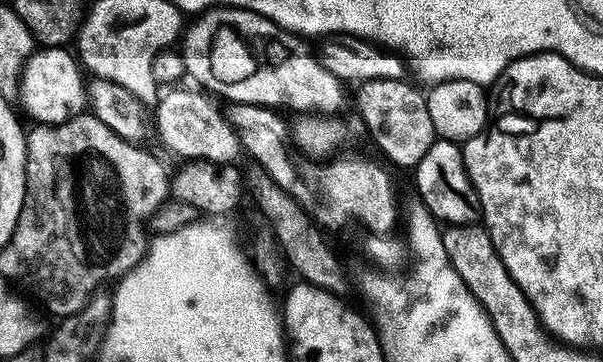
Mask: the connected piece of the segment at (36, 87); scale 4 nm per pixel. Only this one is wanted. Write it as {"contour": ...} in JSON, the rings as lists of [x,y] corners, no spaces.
{"contour":[[[45,47],[40,51],[34,52],[20,70],[19,98],[25,104],[26,111],[35,120],[42,121],[42,126],[61,125],[71,115],[80,114],[86,108],[85,87],[77,71],[79,65],[68,48]]]}

